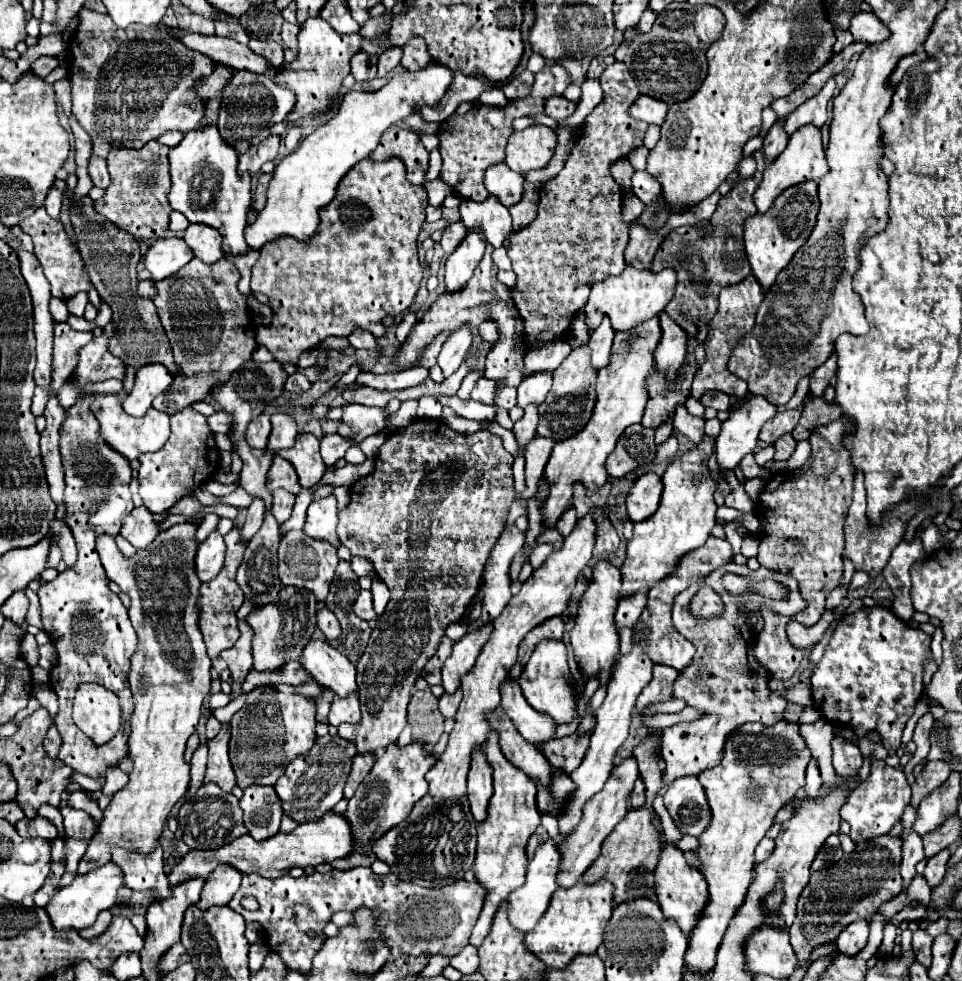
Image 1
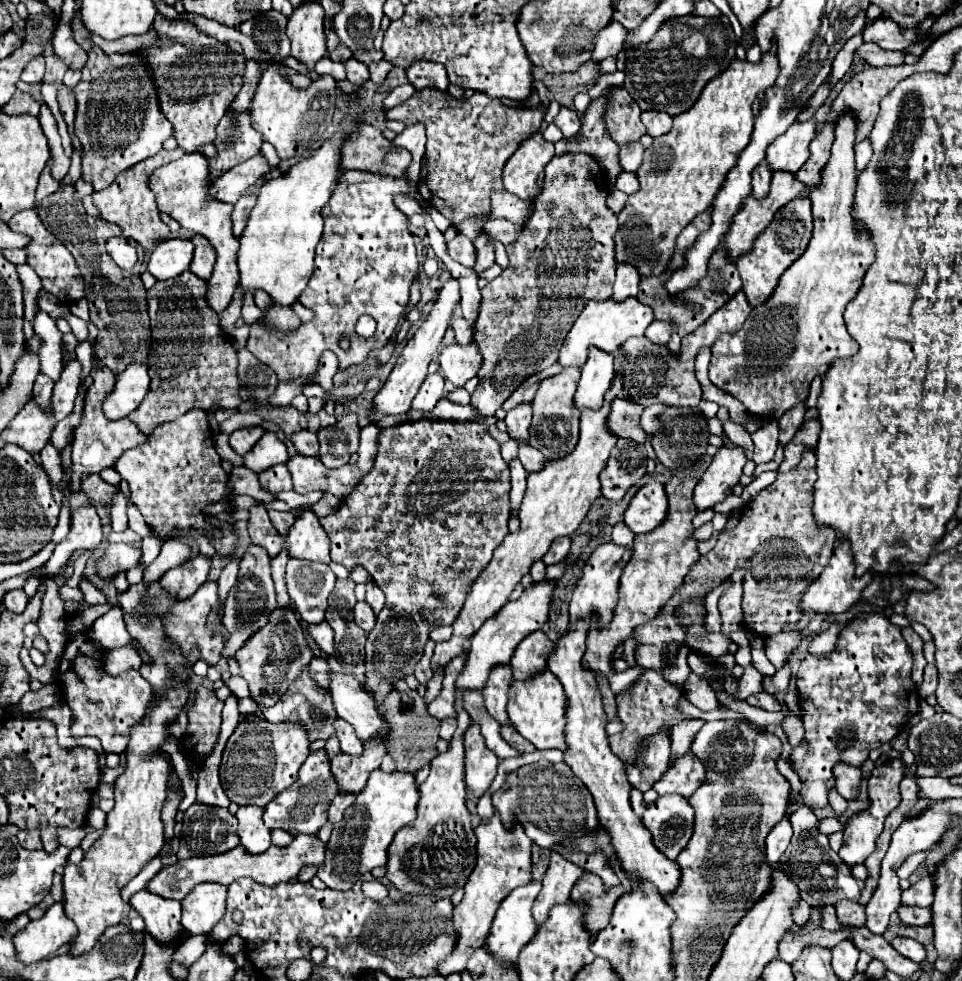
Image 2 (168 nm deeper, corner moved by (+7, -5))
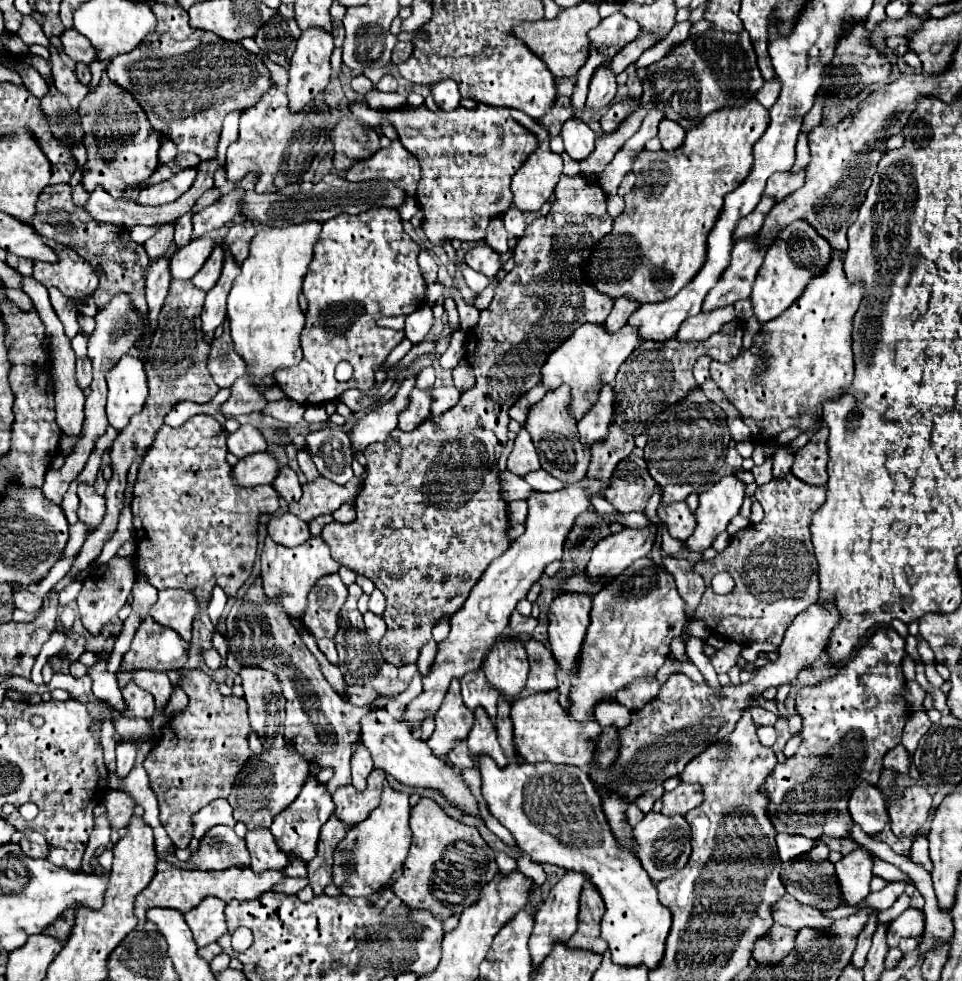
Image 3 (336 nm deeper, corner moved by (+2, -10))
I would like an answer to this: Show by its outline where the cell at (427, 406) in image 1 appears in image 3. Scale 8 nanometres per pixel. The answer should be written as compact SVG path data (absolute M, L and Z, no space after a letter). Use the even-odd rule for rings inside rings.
M417 390L409 392L409 406L399 414L399 430L411 432L415 430L425 418L431 414L431 390Z

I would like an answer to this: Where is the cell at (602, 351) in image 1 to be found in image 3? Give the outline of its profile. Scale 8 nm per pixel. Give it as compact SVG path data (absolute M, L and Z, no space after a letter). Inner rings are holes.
M605 386L601 390L597 404L587 412L585 420L581 420L577 424L581 444L593 446L597 442L605 442L607 434L609 434L611 418L613 418L613 390L611 390L611 386Z

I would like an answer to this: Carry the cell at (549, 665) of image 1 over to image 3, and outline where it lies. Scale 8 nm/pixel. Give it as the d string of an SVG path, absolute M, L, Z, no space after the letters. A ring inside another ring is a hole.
M543 692L527 696L525 700L515 700L511 720L517 756L527 764L551 762L585 768L595 754L595 740L603 730L597 722L571 722L565 716L565 708L557 702L557 692Z

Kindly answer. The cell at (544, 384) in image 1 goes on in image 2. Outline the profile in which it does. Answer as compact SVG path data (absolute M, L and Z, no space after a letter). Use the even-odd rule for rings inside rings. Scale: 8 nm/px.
M520 403L514 409L506 413L506 425L508 425L508 435L514 439L528 439L528 427L532 419L532 403Z

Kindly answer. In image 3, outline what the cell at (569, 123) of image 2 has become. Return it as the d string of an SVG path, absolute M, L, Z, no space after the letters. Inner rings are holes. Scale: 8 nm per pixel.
M571 118L563 124L561 138L563 138L563 144L565 144L565 152L577 162L589 158L589 154L595 150L593 130L577 118Z

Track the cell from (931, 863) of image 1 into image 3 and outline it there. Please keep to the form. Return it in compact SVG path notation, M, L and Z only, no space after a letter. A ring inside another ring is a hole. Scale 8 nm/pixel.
M907 908L899 918L895 918L889 928L887 928L887 946L895 948L899 945L899 940L903 936L911 936L917 938L923 932L925 926L925 916L921 910L915 908Z

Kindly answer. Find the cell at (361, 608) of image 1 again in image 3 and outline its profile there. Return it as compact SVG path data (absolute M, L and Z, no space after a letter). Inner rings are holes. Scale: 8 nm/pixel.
M373 612L363 614L363 618L365 618L365 628L367 628L369 638L371 638L373 642L379 642L379 640L383 638L385 630L387 630L387 626L385 626L383 618L381 618L381 616L377 616L377 614L373 614Z

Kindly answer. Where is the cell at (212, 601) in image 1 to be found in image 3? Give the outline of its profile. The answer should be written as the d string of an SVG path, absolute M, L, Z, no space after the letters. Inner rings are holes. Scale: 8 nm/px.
M147 618L145 622L141 622L129 652L123 656L121 668L117 672L117 684L119 684L119 688L125 688L129 682L133 682L133 672L141 670L141 668L149 668L149 670L157 670L157 672L181 670L187 662L187 654L189 654L189 644L185 644L181 640L181 636L177 636L177 632L173 632L171 628L161 628L155 620Z

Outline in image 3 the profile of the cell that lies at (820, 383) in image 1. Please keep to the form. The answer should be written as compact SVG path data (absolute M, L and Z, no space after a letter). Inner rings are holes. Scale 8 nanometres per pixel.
M785 448L777 450L777 454L773 456L773 478L779 480L787 476L791 472L791 464L793 464L793 454Z

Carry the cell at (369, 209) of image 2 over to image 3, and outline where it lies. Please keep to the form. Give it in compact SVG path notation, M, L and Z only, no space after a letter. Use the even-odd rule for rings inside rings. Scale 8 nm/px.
M375 208L365 214L339 214L323 224L313 248L313 260L303 280L307 298L305 328L301 332L303 360L297 368L277 372L279 388L303 406L325 404L345 390L371 390L375 368L401 344L405 332L377 324L383 316L407 316L425 304L425 280L417 264L419 244L405 234L399 212ZM347 360L353 366L349 382L335 380L335 366Z

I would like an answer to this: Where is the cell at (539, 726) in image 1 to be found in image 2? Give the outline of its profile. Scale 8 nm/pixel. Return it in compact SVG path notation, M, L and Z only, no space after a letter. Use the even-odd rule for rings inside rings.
M496 667L496 671L492 671L492 675L488 677L488 683L482 691L486 709L500 725L508 725L506 701L508 701L510 683L512 683L512 671L508 671L508 667Z

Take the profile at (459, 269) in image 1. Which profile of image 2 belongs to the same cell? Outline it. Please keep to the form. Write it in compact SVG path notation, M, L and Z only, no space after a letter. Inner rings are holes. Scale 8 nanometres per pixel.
M450 277L444 287L440 289L438 293L438 299L432 301L432 307L430 311L426 313L426 317L422 319L422 325L420 329L406 341L398 361L396 361L396 367L392 369L390 377L386 379L384 387L376 393L374 397L374 409L376 413L372 415L372 423L378 423L378 419L386 417L386 415L404 415L410 411L410 403L412 399L416 397L418 389L420 389L420 383L424 383L426 375L428 375L428 365L432 361L432 357L436 355L440 343L442 343L442 337L450 325L450 319L452 319L452 313L454 309L458 307L460 303L460 287L458 287L458 279L456 277Z

